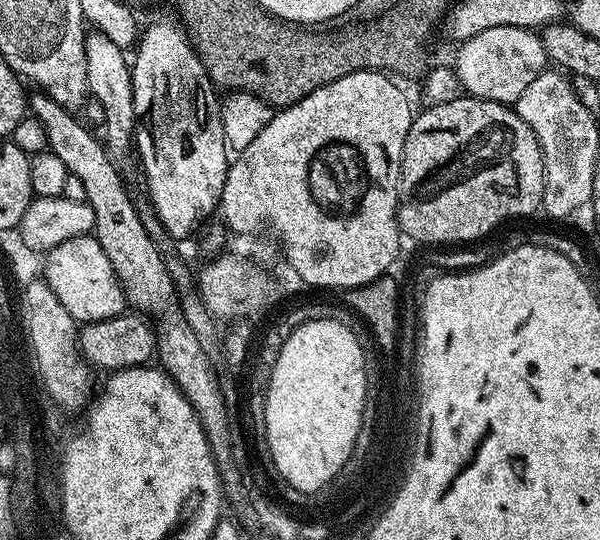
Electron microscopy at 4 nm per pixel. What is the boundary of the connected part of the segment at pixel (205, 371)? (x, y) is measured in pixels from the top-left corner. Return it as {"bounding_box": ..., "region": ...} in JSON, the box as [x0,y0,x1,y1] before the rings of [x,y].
{"bounding_box":[29,90,231,462],"region":[[[39,90],[35,93],[36,96],[32,95],[29,100],[30,115],[41,122],[47,134],[47,148],[50,152],[65,162],[71,174],[81,178],[81,183],[85,186],[85,200],[95,211],[95,241],[101,250],[105,250],[105,256],[109,258],[119,284],[123,287],[126,303],[136,313],[153,321],[158,336],[158,363],[193,406],[216,461],[224,462],[231,456],[231,440],[227,437],[229,409],[219,388],[220,377],[182,316],[179,309],[180,296],[174,290],[174,282],[165,268],[163,258],[152,245],[148,231],[141,224],[140,209],[131,201],[131,194],[118,166],[114,164],[116,161],[112,153],[72,109],[55,102],[47,96],[46,91]]]}

